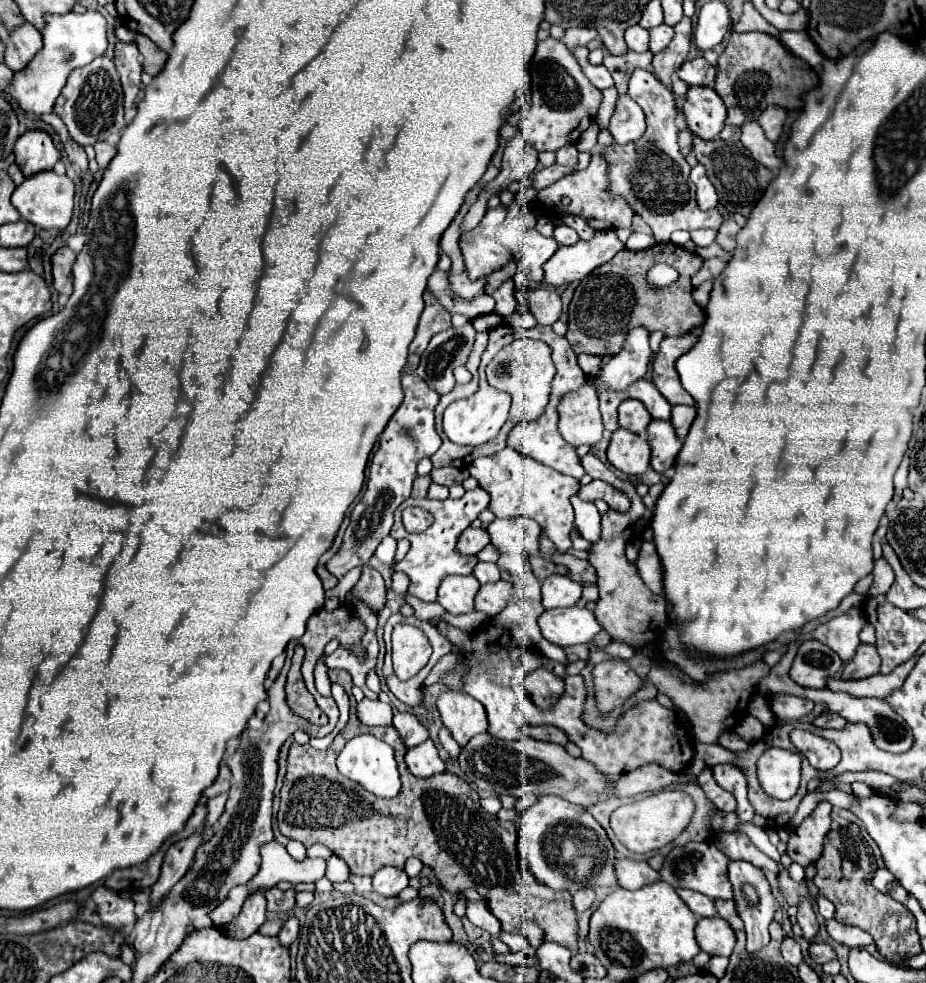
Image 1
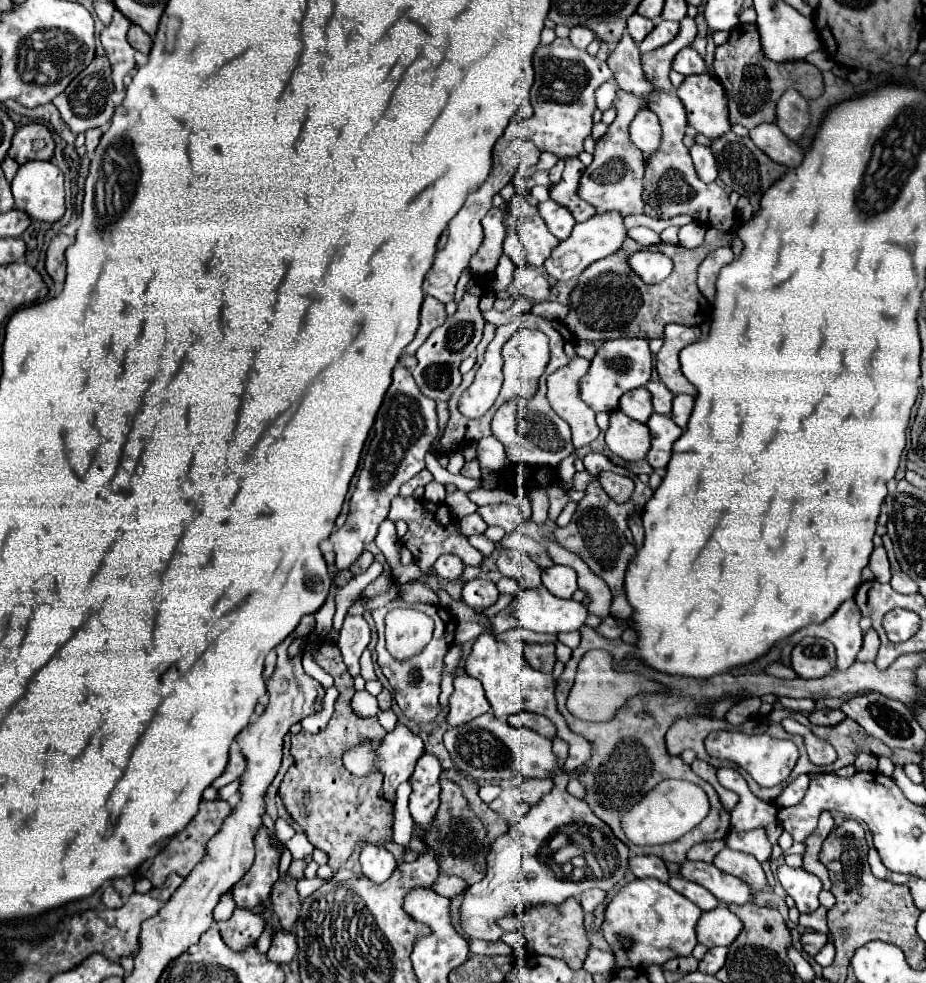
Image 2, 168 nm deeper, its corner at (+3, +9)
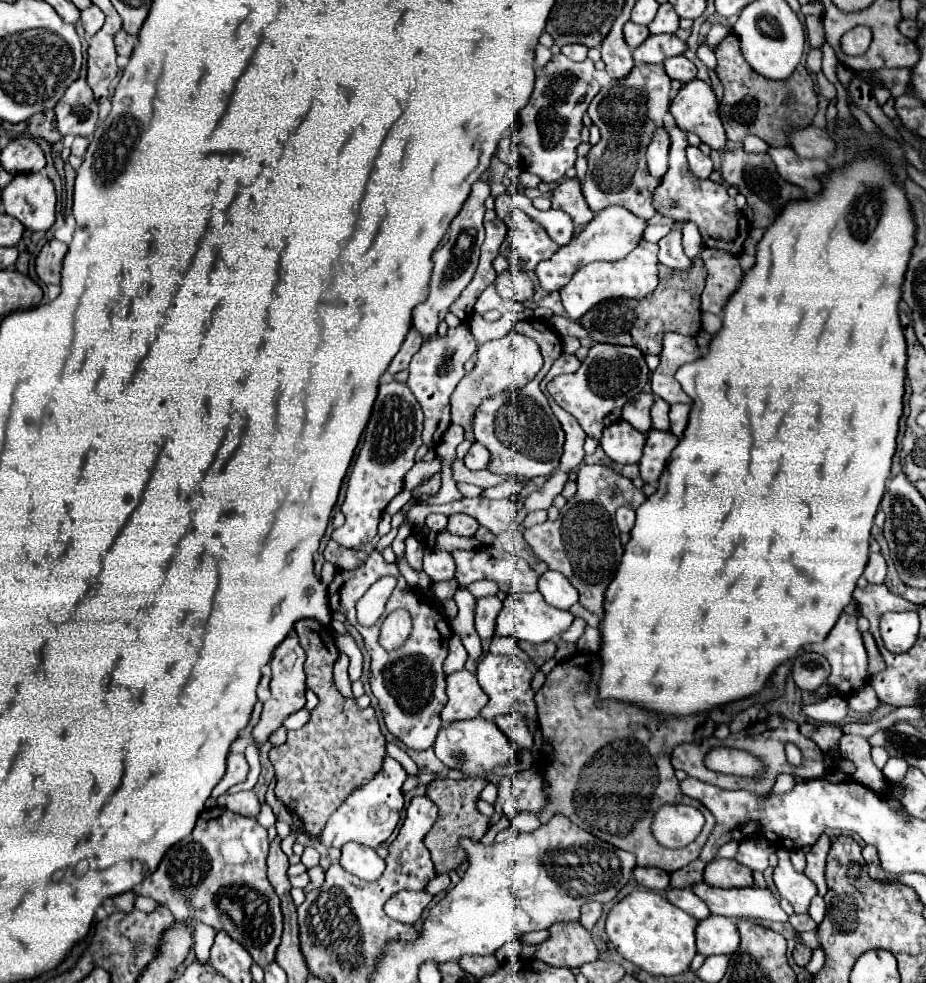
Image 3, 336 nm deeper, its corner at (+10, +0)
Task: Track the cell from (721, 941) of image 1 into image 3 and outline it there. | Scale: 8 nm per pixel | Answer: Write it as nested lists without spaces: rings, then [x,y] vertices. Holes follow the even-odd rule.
[[[708,916],[696,928],[696,946],[704,956],[714,954],[732,954],[740,944],[738,928],[732,918],[726,916]]]

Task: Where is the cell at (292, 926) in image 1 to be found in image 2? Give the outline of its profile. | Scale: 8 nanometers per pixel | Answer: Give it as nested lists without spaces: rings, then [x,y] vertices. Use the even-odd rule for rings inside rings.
[[[277,931],[275,937],[273,937],[273,943],[267,951],[267,957],[279,965],[283,963],[289,963],[297,953],[297,941],[295,941],[295,935],[293,933],[287,933],[287,931]]]

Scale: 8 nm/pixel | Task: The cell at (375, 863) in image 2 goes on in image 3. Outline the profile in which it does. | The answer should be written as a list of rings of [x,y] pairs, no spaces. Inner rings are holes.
[[[348,842],[340,848],[340,852],[342,852],[340,866],[346,872],[350,872],[350,874],[354,874],[366,882],[378,880],[386,868],[384,860],[372,848],[364,846],[364,844]]]

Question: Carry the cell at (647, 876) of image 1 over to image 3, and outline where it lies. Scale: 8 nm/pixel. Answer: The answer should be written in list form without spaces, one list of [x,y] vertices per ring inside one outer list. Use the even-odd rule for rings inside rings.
[[[634,868],[634,878],[638,884],[650,888],[650,890],[666,890],[670,886],[670,874],[660,868]]]

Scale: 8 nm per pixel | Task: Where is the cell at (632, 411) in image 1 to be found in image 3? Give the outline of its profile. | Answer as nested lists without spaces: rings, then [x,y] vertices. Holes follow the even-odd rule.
[[[640,392],[636,398],[632,398],[624,410],[622,410],[622,418],[626,422],[630,422],[636,430],[640,432],[648,432],[652,428],[652,420],[650,420],[650,408],[654,404],[654,396],[650,392]]]

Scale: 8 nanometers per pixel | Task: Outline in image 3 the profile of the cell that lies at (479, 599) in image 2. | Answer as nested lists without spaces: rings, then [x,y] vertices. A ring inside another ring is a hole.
[[[496,596],[488,598],[478,598],[476,600],[476,618],[474,618],[474,628],[482,640],[488,640],[494,636],[494,626],[496,626],[496,616],[502,610],[502,602]]]

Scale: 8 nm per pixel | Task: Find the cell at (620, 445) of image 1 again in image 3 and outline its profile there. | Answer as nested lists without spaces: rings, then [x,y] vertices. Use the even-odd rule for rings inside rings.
[[[626,420],[604,428],[600,446],[618,464],[638,464],[646,436],[632,428]]]

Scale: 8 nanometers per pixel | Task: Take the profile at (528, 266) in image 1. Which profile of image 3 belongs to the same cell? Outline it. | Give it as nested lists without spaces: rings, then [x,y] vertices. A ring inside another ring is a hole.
[[[502,194],[494,202],[496,216],[506,224],[508,232],[500,254],[506,254],[510,266],[520,270],[534,270],[538,262],[548,260],[560,246],[546,234],[546,230],[516,208],[508,194]]]

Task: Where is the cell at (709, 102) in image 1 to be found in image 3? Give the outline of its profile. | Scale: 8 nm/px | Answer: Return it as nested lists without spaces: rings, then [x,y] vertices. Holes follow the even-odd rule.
[[[692,80],[684,84],[670,104],[670,114],[684,132],[694,132],[714,150],[726,148],[726,132],[718,114],[718,100],[710,84]]]

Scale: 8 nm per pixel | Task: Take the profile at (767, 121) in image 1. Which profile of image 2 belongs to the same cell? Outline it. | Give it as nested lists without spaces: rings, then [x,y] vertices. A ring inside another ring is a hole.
[[[789,89],[787,93],[783,93],[783,97],[777,103],[775,115],[777,115],[775,125],[793,141],[801,139],[801,135],[809,125],[807,101],[795,89]]]

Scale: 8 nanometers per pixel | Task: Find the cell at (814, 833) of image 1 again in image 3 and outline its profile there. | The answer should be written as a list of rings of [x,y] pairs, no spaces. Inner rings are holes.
[[[826,834],[820,836],[820,840],[812,846],[812,850],[806,854],[808,864],[804,874],[818,886],[818,894],[826,894],[826,880],[824,880],[824,870],[826,870],[826,856],[830,850],[830,838]]]

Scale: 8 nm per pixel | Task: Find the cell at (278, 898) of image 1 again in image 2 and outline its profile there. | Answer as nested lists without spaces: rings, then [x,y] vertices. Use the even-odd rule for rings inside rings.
[[[285,875],[275,881],[275,887],[271,891],[271,909],[279,917],[283,931],[291,931],[291,927],[299,915],[301,903],[299,903],[295,885],[297,885],[297,881],[293,877]]]

